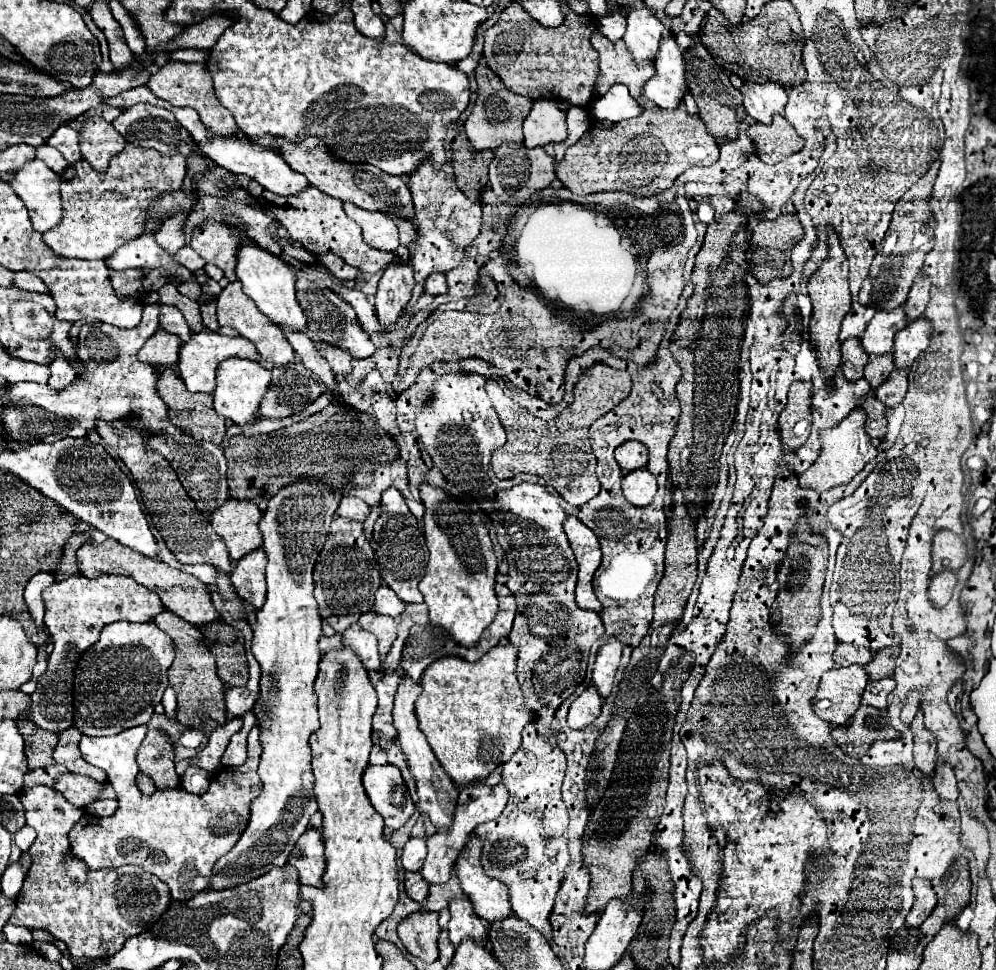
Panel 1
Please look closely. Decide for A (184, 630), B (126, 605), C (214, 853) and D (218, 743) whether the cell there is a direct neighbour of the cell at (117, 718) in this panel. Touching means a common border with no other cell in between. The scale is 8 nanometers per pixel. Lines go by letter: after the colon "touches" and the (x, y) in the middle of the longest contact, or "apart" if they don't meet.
A: touches (173, 648)
B: touches (89, 647)
C: touches (113, 734)
D: apart

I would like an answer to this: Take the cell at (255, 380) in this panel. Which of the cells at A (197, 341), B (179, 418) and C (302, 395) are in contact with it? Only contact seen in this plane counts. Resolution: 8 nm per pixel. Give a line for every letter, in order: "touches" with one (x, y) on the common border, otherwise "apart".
A: touches (225, 360)
B: touches (216, 411)
C: touches (265, 394)

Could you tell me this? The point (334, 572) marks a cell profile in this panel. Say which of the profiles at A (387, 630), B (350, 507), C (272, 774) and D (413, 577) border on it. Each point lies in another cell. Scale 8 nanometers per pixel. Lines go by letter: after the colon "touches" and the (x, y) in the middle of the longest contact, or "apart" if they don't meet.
A: touches (362, 614)
B: touches (349, 518)
C: touches (314, 588)
D: touches (376, 560)

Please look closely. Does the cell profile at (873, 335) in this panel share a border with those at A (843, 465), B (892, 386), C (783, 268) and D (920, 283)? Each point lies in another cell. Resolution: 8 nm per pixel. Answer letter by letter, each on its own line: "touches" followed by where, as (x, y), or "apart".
A: apart
B: apart
C: apart
D: touches (904, 314)

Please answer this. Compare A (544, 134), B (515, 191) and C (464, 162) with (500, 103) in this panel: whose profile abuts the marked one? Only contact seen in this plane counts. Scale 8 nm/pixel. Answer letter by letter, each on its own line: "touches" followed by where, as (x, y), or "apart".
A: touches (523, 120)
B: touches (508, 143)
C: touches (472, 143)

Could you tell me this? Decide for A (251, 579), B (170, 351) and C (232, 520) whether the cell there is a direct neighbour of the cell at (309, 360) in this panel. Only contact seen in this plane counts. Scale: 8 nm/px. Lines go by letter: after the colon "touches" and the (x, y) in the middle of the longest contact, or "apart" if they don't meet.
A: apart
B: apart
C: apart

